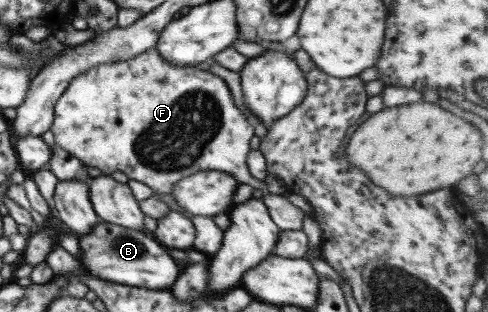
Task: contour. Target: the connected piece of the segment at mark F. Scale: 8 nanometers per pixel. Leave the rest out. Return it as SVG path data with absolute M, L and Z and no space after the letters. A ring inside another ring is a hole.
M151 47L132 59L99 63L72 78L53 105L49 130L53 133L54 143L84 165L100 169L102 174L121 171L128 179L140 181L156 193L170 194L172 185L182 177L212 169L229 173L238 183L260 190L262 197L268 196L263 180L254 179L249 174L246 156L253 127L236 109L228 86L198 66L174 67L168 64L157 49ZM202 151L204 161L196 161Z

